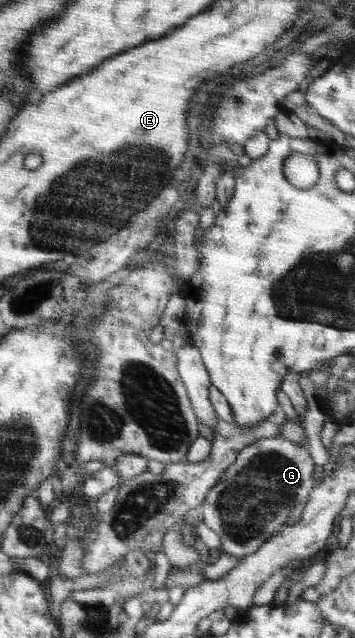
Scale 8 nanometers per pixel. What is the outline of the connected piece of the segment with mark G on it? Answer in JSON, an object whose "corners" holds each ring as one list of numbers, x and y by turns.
{"corners":[[281,436,257,439,239,451,235,461,225,469,217,484,207,493,207,498,199,508,204,516,204,525,221,537,221,552,242,558,251,555,262,543,278,533,296,505,306,504,311,491,320,484,323,471,323,468,315,465,307,447,297,442]]}

